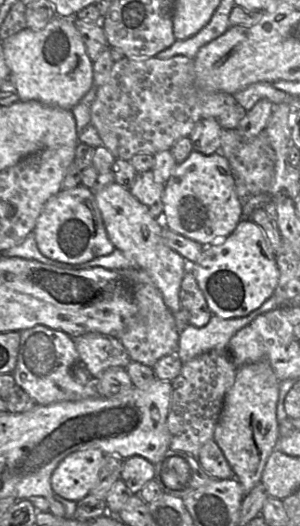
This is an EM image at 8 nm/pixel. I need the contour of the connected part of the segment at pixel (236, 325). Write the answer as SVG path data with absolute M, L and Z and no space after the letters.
M274 295L268 298L258 309L249 315L239 318L222 319L212 315L202 328L188 325L179 331L176 354L182 363L211 351L227 351L229 340L240 329L252 322L257 316L272 311L282 305Z

